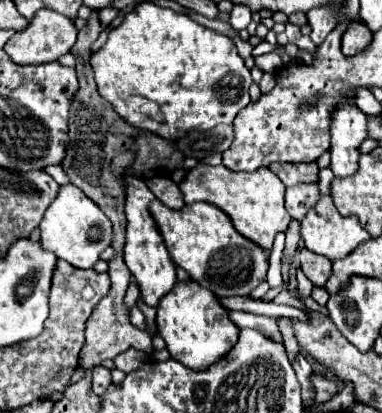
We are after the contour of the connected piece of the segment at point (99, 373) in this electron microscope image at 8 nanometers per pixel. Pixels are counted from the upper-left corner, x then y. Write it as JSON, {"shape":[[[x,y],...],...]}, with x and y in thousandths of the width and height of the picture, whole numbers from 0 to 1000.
{"shape":[[[249,889],[238,913],[243,913],[243,937],[238,937],[243,952],[249,956],[270,956],[280,932],[291,932],[291,898],[275,893],[275,889]]]}

